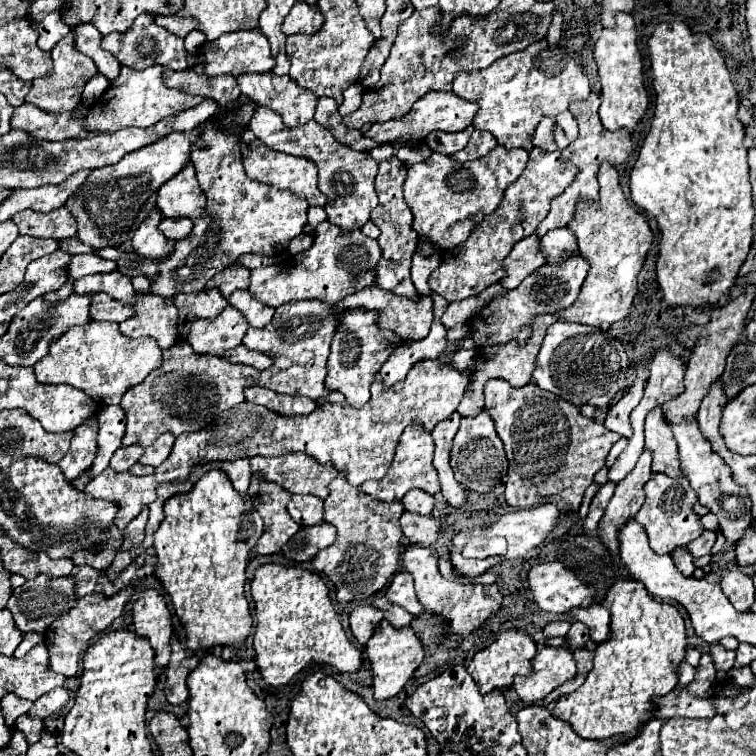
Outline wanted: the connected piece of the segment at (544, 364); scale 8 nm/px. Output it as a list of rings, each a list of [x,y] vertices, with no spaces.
[[[556,322],[548,328],[542,342],[534,370],[534,384],[574,402],[576,406],[592,404],[596,408],[604,408],[618,392],[626,390],[626,372],[630,366],[632,362],[624,344],[610,332],[584,324]]]

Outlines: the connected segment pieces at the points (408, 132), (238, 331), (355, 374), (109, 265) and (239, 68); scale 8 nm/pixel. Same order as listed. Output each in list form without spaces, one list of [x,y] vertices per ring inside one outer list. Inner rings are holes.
[[[430,92],[426,94],[426,98],[420,98],[410,114],[406,114],[400,120],[392,120],[386,124],[372,124],[372,128],[364,134],[376,142],[400,142],[400,144],[410,144],[410,142],[422,142],[430,132],[434,130],[442,130],[442,132],[458,132],[464,130],[466,126],[472,124],[474,114],[478,112],[478,106],[474,106],[472,102],[466,102],[462,98],[458,98],[452,92]]]
[[[226,306],[218,318],[194,322],[188,334],[188,344],[196,354],[224,356],[224,352],[242,344],[246,330],[248,326],[242,314],[238,314],[234,306]]]
[[[350,310],[350,314],[340,314],[340,326],[332,340],[332,352],[328,358],[326,390],[344,394],[346,402],[360,408],[370,398],[370,384],[374,374],[382,368],[386,358],[400,346],[400,338],[394,332],[376,326],[378,314],[366,314],[364,310]]]
[[[76,254],[70,262],[70,278],[82,278],[86,274],[98,274],[98,272],[116,272],[120,270],[118,262],[110,262],[100,258],[98,254]]]
[[[244,30],[238,34],[224,34],[214,42],[206,42],[204,48],[206,74],[246,74],[246,72],[270,72],[276,62],[270,54],[268,38],[256,30]]]

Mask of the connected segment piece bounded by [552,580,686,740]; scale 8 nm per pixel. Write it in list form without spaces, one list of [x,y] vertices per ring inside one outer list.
[[[620,580],[606,594],[612,612],[612,638],[598,644],[594,668],[586,682],[572,694],[562,696],[552,714],[570,722],[586,740],[638,736],[654,714],[654,696],[664,696],[678,684],[678,666],[686,656],[686,628],[676,606],[656,602],[642,582]]]

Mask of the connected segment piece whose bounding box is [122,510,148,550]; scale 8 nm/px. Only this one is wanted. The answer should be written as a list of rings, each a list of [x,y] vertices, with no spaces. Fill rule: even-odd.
[[[142,510],[138,514],[138,518],[134,518],[134,522],[130,522],[130,526],[124,530],[122,550],[132,550],[132,548],[136,548],[136,546],[142,544],[146,522],[148,522],[148,510]]]

